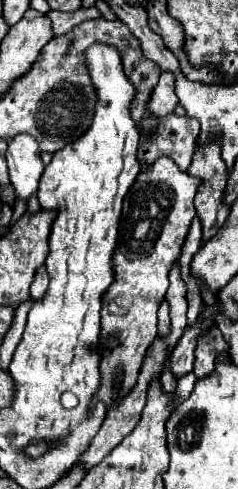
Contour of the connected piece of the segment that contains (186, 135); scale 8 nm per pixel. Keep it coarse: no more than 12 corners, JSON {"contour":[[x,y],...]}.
{"contour":[[165,117],[139,145],[139,161],[169,157],[187,171],[199,121]]}

